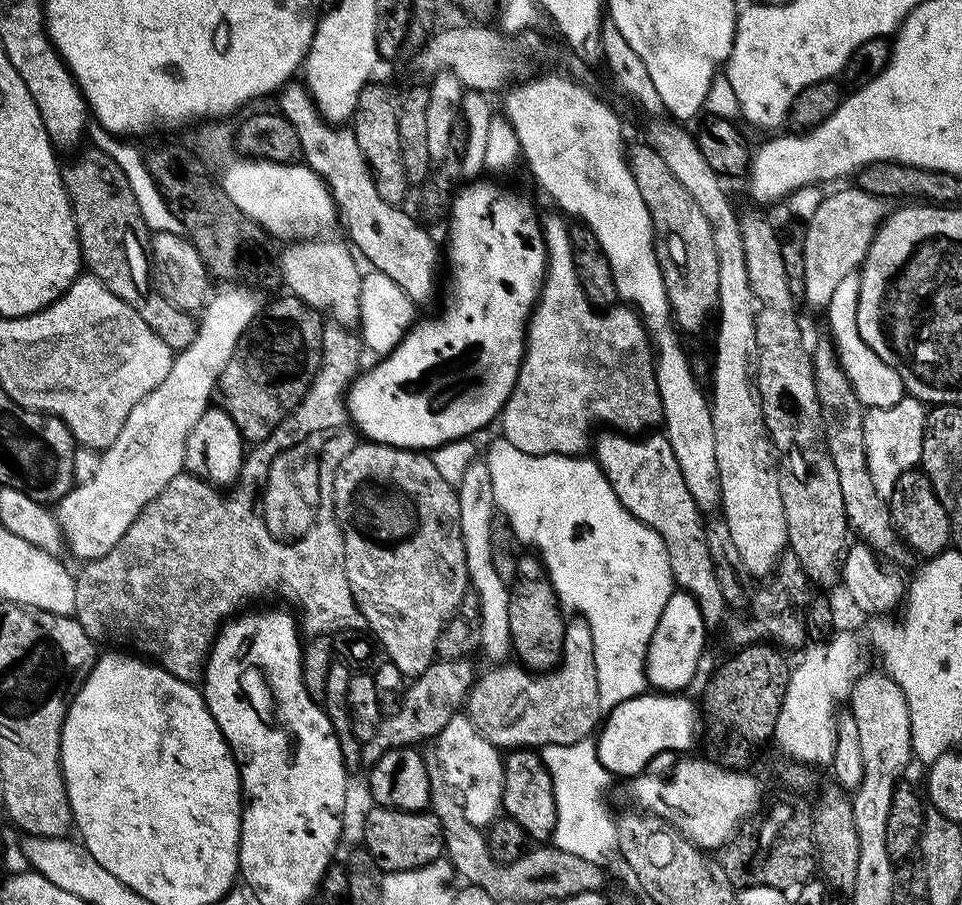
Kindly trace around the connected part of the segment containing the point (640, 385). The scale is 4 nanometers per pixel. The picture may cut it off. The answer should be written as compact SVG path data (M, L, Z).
M548 206L545 212L539 213L538 219L544 229L544 244L548 248L548 270L544 274L540 299L532 309L532 319L528 321L524 361L520 364L514 390L498 417L498 424L504 427L503 439L526 454L579 457L587 453L584 451L587 448L589 451L593 443L592 428L607 426L625 434L644 434L663 421L664 411L656 385L652 345L639 315L628 306L607 310L594 308L575 274L569 225L564 213Z

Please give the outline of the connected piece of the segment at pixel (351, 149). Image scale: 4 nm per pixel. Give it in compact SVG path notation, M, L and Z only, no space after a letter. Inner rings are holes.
M303 83L285 84L275 100L280 115L287 118L294 130L298 130L303 163L323 178L324 184L332 191L339 223L344 223L351 247L361 257L364 255L373 269L396 282L413 305L426 303L436 288L436 244L431 234L410 213L403 212L403 207L386 202L386 198L378 194L370 166L366 158L362 158L362 150L358 150L351 127L329 124L317 110Z

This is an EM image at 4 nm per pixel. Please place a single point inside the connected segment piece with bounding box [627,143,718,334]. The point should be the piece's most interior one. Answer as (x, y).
(685, 250)

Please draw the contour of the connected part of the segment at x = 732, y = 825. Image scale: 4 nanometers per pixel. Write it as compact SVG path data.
M658 752L656 757L648 762L647 770L641 771L640 775L631 777L630 784L632 784L632 796L637 800L639 807L646 812L652 812L658 818L662 818L667 824L672 824L683 836L690 841L691 844L697 844L699 848L705 850L719 850L741 831L744 819L755 810L760 804L760 784L751 776L751 771L737 770L735 768L725 768L711 759L705 758L705 760L691 760L691 755L680 754L675 752Z

